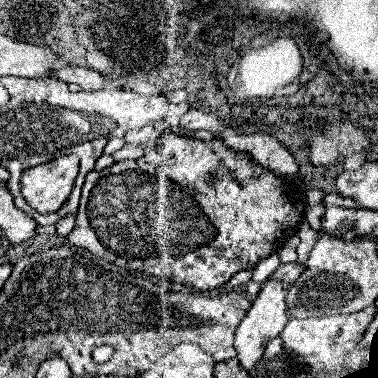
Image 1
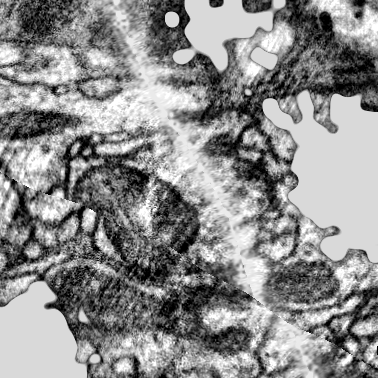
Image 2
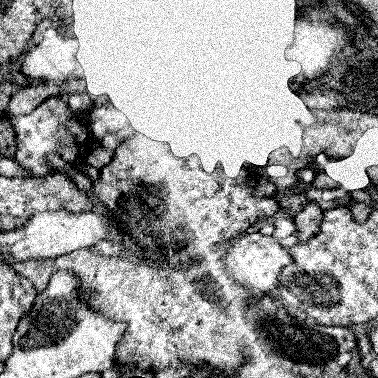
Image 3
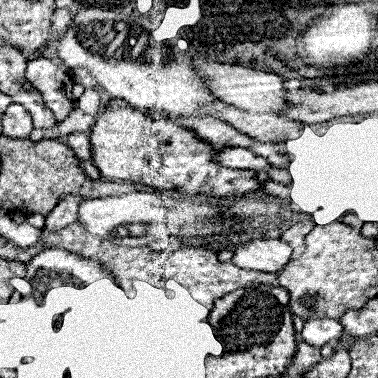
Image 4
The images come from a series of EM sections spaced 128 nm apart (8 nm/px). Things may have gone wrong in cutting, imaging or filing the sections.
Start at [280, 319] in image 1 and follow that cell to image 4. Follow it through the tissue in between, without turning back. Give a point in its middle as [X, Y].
[270, 255]

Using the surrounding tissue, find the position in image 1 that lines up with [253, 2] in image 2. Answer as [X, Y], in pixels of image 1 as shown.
[278, 15]

